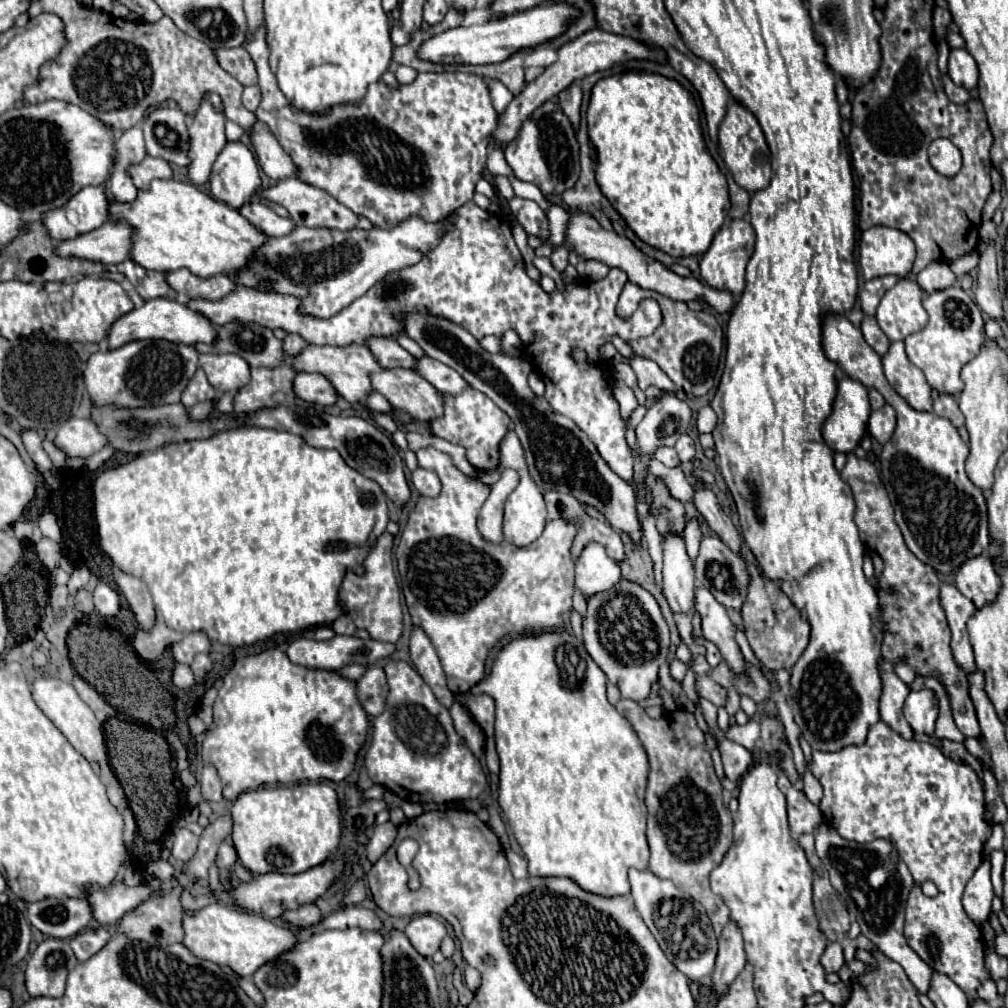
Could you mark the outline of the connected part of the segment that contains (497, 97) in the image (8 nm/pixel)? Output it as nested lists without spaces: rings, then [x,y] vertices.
[[[483,77],[483,81],[487,83],[489,87],[489,95],[491,95],[491,101],[493,101],[493,107],[503,113],[505,107],[511,103],[513,95],[511,91],[507,91],[507,87],[503,83],[499,83],[499,79],[491,79],[491,77]]]

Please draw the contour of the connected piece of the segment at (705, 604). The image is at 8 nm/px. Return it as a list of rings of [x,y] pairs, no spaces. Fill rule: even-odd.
[[[705,587],[695,589],[695,609],[703,619],[703,637],[711,641],[723,655],[723,661],[735,675],[747,677],[743,653],[735,641],[735,625],[727,617],[725,607]]]

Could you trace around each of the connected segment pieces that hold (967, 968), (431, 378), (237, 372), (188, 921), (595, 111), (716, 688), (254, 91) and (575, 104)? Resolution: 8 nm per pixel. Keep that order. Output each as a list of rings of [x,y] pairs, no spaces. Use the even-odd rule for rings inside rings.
[[[883,721],[869,729],[867,741],[861,747],[845,747],[837,753],[813,751],[807,769],[823,785],[825,795],[821,799],[821,813],[825,821],[831,823],[831,827],[835,819],[835,831],[841,837],[857,843],[887,839],[897,847],[901,859],[907,863],[911,875],[917,881],[907,901],[905,939],[923,961],[929,961],[927,965],[933,971],[947,975],[965,991],[969,1003],[973,1003],[977,999],[977,987],[991,977],[985,969],[985,943],[981,927],[963,911],[961,903],[965,885],[979,867],[983,859],[983,847],[991,835],[991,825],[983,817],[985,799],[975,771],[965,763],[955,763],[953,759],[945,757],[931,743],[905,741]],[[927,879],[933,881],[939,889],[935,899],[925,897],[921,891],[921,883]]]
[[[431,357],[415,359],[415,371],[423,379],[427,379],[441,393],[459,395],[467,387],[467,381],[455,369],[439,363],[439,361],[431,359]]]
[[[231,353],[199,355],[199,365],[205,369],[209,383],[219,393],[235,393],[249,383],[249,363]]]
[[[211,903],[193,913],[183,911],[183,933],[183,945],[195,957],[213,961],[221,967],[231,967],[241,977],[251,977],[263,963],[275,959],[283,951],[289,951],[297,943],[289,929],[277,927],[273,921],[257,913],[239,911],[219,903]]]
[[[627,71],[603,77],[591,91],[587,127],[597,151],[597,185],[635,235],[671,257],[703,255],[723,225],[731,203],[727,181],[705,147],[699,127],[699,109],[691,93],[663,75]]]
[[[697,675],[697,679],[695,679],[695,691],[697,691],[699,697],[711,701],[717,707],[725,705],[727,691],[719,683],[715,683],[709,675]]]
[[[257,85],[245,87],[245,91],[243,91],[243,105],[249,111],[255,111],[259,107],[259,103],[261,103],[261,91],[259,91],[259,87]]]
[[[579,83],[569,85],[565,91],[559,93],[559,105],[563,113],[569,117],[573,131],[579,131],[579,107],[581,107],[581,87]]]

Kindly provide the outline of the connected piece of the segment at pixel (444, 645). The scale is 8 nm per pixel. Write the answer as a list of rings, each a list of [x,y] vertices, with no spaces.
[[[433,447],[417,451],[417,461],[419,467],[431,469],[439,475],[443,489],[437,497],[419,499],[399,537],[395,557],[399,565],[405,603],[413,617],[413,623],[423,627],[429,635],[441,659],[449,689],[459,695],[467,693],[485,677],[487,655],[505,635],[531,635],[569,629],[571,599],[575,591],[575,567],[569,555],[569,547],[577,529],[573,523],[557,519],[549,521],[543,529],[543,535],[527,547],[517,547],[507,541],[489,543],[477,529],[477,515],[489,495],[489,485],[463,475],[451,463],[449,455]]]

